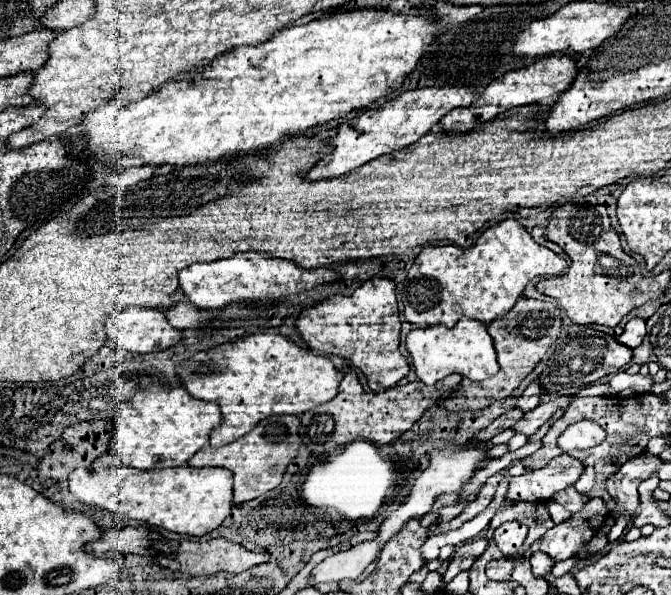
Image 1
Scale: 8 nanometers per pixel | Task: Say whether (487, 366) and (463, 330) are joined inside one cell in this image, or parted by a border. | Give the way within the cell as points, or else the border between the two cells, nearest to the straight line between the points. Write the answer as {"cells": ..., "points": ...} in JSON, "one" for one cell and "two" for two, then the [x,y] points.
{"cells":"one","points":[[487,360]]}

